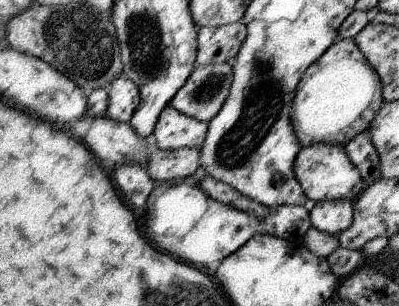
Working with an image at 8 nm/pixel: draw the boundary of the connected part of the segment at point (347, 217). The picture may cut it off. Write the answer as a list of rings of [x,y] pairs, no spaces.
[[[338,199],[338,201],[319,201],[309,212],[312,227],[320,233],[340,235],[352,225],[354,219],[353,201]]]

